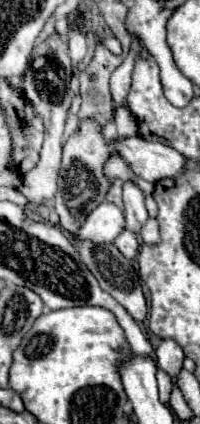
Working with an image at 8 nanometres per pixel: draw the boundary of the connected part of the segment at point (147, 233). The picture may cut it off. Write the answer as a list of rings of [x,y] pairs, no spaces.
[[[147,219],[147,223],[141,229],[141,241],[143,243],[159,243],[159,229],[157,229],[157,221],[155,219]]]

